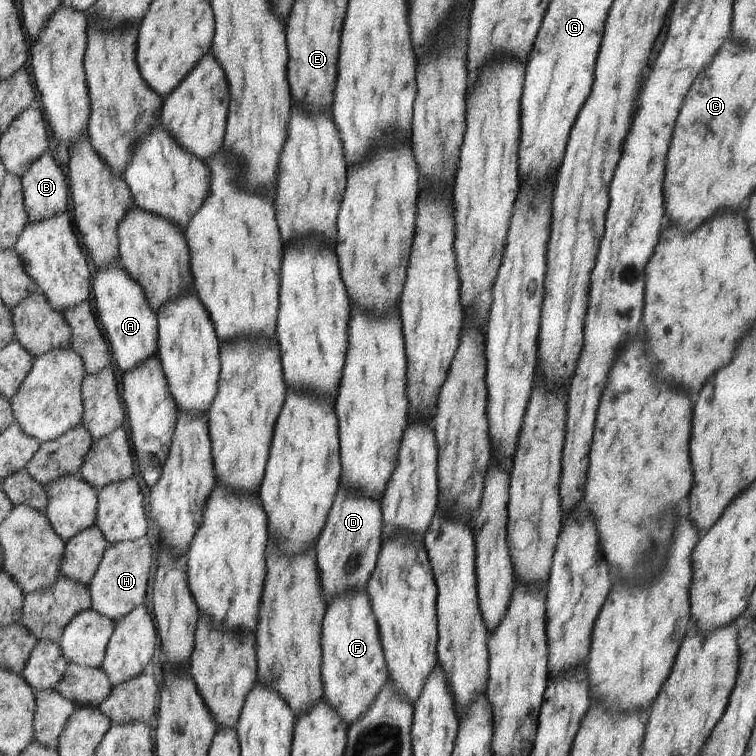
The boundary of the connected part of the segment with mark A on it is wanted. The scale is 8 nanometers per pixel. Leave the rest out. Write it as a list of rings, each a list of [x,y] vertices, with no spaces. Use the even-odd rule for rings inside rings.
[[[117,264],[97,270],[94,289],[93,301],[107,331],[107,338],[110,338],[120,374],[130,373],[148,359],[159,356],[158,315],[151,308],[146,291],[123,266]]]

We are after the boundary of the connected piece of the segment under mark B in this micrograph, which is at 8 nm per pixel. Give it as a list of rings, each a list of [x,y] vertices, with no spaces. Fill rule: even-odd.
[[[47,151],[22,178],[28,222],[41,222],[69,210],[69,184],[63,168]]]

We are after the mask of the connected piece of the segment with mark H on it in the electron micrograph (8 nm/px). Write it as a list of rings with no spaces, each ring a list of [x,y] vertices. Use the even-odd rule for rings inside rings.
[[[143,537],[110,546],[106,550],[98,573],[89,586],[93,609],[117,622],[133,613],[135,609],[143,607],[147,598],[149,580],[151,580],[149,578],[151,568],[153,568],[153,548],[149,538]]]

